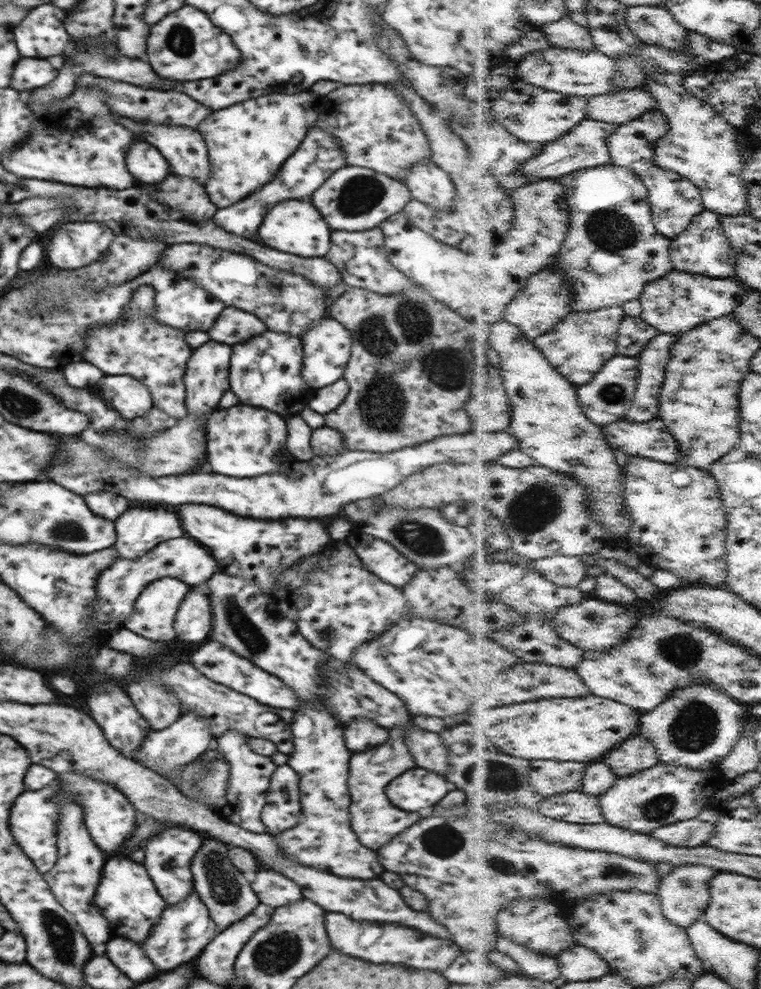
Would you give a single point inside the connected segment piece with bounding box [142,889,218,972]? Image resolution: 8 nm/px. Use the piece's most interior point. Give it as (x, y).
(184, 929)

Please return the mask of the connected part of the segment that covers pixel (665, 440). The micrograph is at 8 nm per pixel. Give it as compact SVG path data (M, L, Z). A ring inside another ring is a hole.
M624 418L604 425L604 430L608 442L629 457L638 455L669 465L683 460L679 440L661 418L652 422L632 422Z

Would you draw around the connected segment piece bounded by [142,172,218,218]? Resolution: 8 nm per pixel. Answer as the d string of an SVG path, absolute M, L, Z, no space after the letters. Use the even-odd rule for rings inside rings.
M173 172L159 183L144 184L142 190L150 192L164 206L184 214L211 218L218 209L209 199L203 184Z

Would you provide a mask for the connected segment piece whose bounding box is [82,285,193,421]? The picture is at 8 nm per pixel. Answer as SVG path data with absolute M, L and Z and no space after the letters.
M144 285L134 292L130 305L125 309L125 314L111 326L99 326L91 328L87 332L87 350L82 356L84 362L94 364L104 375L120 376L128 375L136 378L146 385L150 391L153 406L165 412L172 420L182 420L187 416L185 405L185 389L183 378L186 366L193 348L185 341L185 332L170 325L160 324L153 317L155 291L151 286Z

